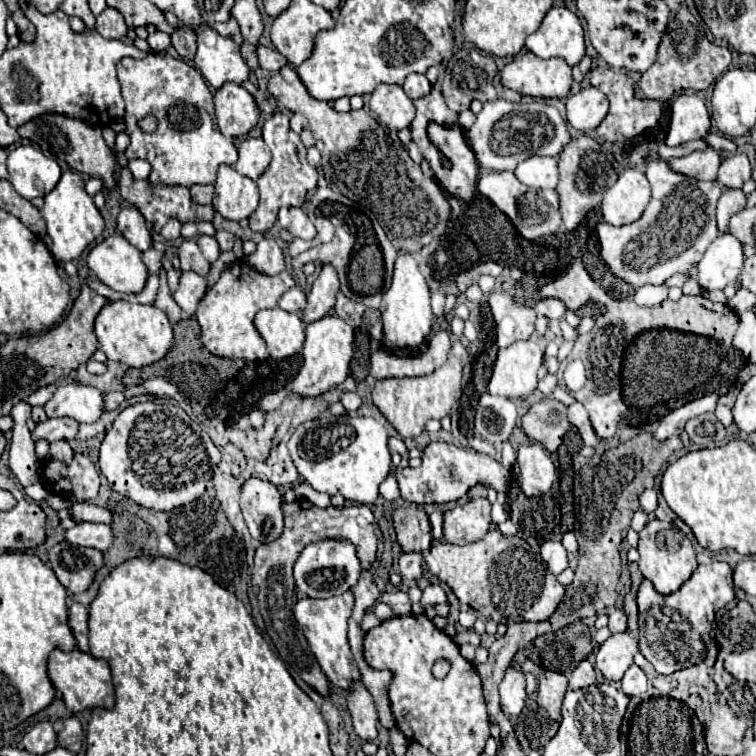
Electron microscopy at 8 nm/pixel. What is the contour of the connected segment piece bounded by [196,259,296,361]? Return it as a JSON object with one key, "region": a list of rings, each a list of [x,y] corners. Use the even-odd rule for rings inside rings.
{"region":[[[238,259],[198,303],[196,317],[200,327],[204,329],[204,335],[202,335],[204,347],[210,353],[218,357],[228,357],[228,359],[244,359],[244,361],[268,359],[266,343],[252,323],[254,315],[260,309],[276,307],[278,297],[288,289],[292,289],[294,285],[296,281],[288,271],[282,271],[270,277],[252,269],[248,263],[244,263],[244,259]]]}

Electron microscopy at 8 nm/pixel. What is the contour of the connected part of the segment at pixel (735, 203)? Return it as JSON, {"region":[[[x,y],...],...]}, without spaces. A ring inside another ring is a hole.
{"region":[[[726,189],[718,199],[718,229],[728,231],[728,219],[746,207],[746,193],[742,189]]]}

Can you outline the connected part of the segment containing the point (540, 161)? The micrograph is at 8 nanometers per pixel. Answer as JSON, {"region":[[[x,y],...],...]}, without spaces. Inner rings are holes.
{"region":[[[530,157],[516,167],[514,175],[528,187],[554,189],[558,185],[556,157]]]}

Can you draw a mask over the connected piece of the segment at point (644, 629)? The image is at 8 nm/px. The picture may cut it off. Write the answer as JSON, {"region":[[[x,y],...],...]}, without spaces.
{"region":[[[728,563],[698,565],[692,577],[670,595],[662,595],[654,585],[644,579],[638,589],[638,625],[640,625],[640,653],[654,665],[662,675],[670,675],[678,669],[692,667],[706,657],[706,647],[702,641],[702,631],[710,631],[716,611],[734,599],[734,587],[728,581]]]}

